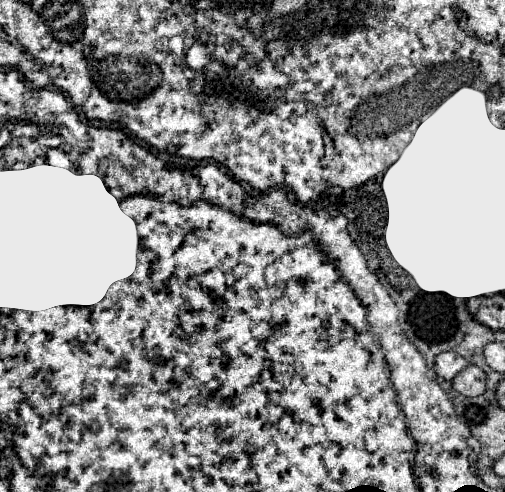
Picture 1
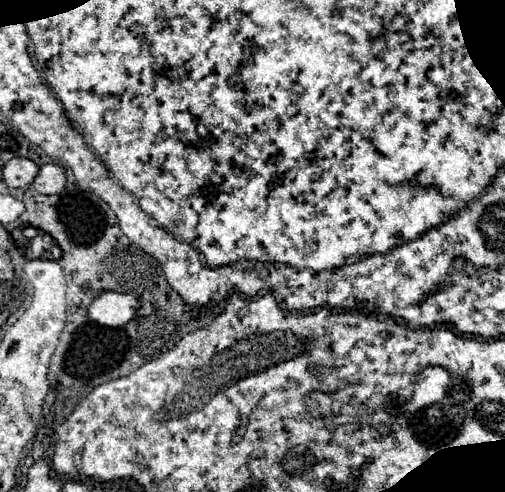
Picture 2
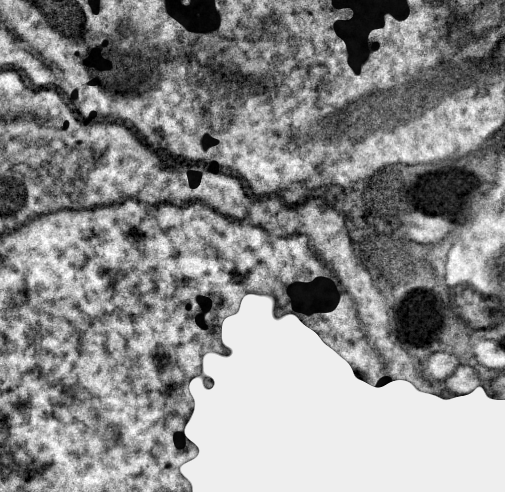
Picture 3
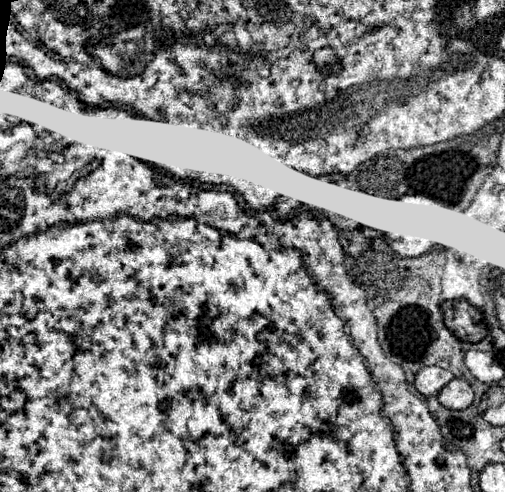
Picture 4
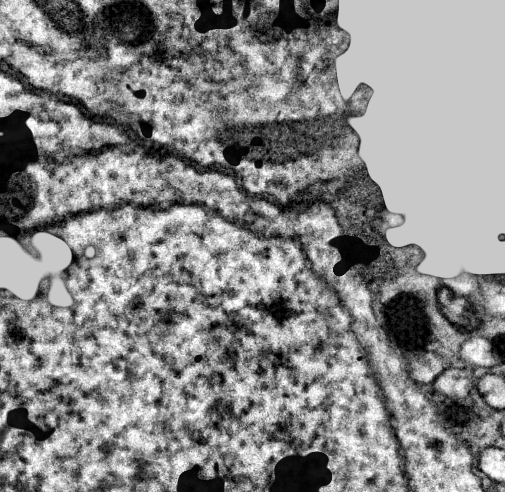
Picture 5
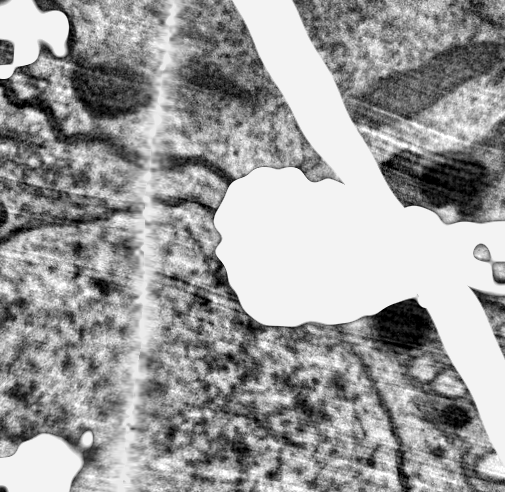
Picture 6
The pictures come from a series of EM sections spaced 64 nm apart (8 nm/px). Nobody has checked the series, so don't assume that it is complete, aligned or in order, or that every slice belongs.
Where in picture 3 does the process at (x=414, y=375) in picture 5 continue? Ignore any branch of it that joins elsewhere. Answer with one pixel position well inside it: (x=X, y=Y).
(x=439, y=367)

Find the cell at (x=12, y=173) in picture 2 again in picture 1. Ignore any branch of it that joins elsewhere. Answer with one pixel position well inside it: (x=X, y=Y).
(x=471, y=382)

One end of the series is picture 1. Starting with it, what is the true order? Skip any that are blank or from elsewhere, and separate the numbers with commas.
1, 6, 3, 4, 2, 5

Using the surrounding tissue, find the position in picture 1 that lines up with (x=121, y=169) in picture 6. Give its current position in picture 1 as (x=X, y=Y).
(x=135, y=154)

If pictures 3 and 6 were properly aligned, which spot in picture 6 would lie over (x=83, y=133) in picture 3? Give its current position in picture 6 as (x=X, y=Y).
(x=61, y=151)

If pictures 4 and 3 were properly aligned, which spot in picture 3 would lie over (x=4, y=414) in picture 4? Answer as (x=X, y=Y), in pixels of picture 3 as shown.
(x=6, y=408)

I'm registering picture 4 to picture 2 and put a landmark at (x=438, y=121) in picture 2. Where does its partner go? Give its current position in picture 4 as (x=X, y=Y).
(x=37, y=325)

